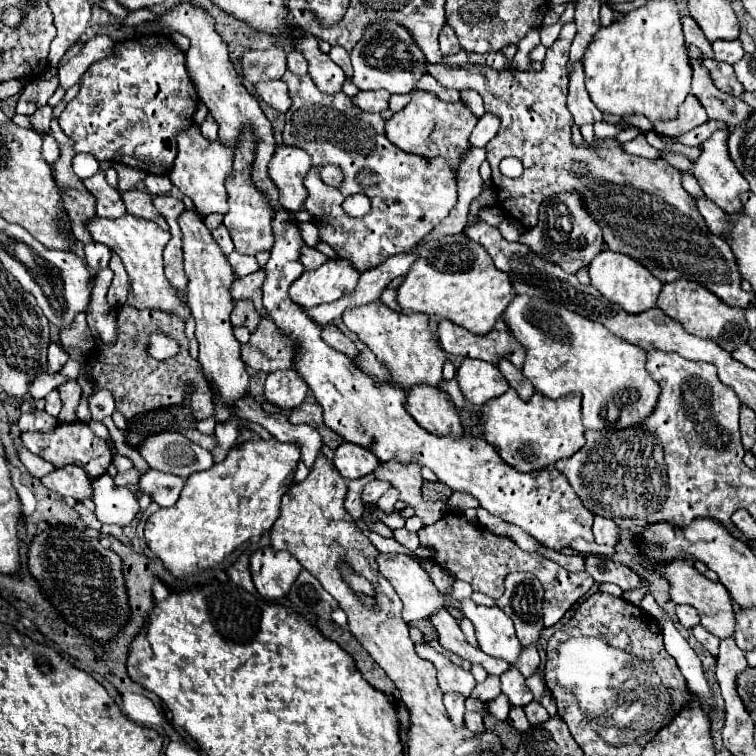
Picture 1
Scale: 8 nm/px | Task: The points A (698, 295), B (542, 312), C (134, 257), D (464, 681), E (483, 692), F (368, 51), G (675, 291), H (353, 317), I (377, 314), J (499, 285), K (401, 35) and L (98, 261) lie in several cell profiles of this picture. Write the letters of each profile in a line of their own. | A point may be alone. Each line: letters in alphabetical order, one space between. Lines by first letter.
A G
B
C
D
E
F K
H I
J
L

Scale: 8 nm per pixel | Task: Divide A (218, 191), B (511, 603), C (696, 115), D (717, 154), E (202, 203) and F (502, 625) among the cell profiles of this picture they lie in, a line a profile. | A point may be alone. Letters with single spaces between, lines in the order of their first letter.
A E
B
C
D
F

